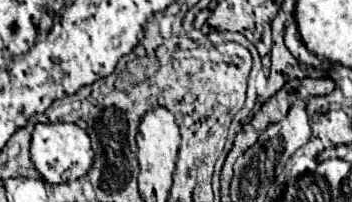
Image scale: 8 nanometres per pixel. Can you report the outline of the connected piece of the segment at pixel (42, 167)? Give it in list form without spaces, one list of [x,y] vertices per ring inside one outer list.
[[[49,123],[37,125],[31,139],[31,161],[41,177],[49,183],[67,183],[81,179],[93,167],[93,149],[89,135],[75,123]]]

